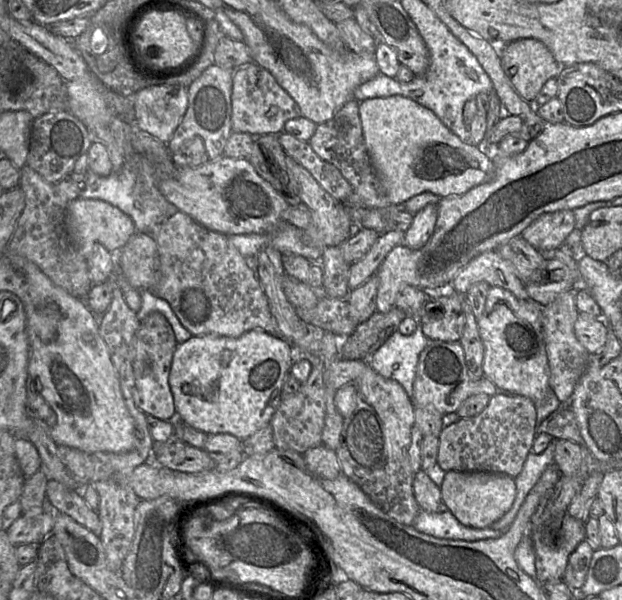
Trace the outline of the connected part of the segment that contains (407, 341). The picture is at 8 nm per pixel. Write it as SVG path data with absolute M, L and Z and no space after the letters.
M421 318L416 323L413 334L405 336L396 330L367 360L378 374L397 381L411 400L419 356L428 344Z

